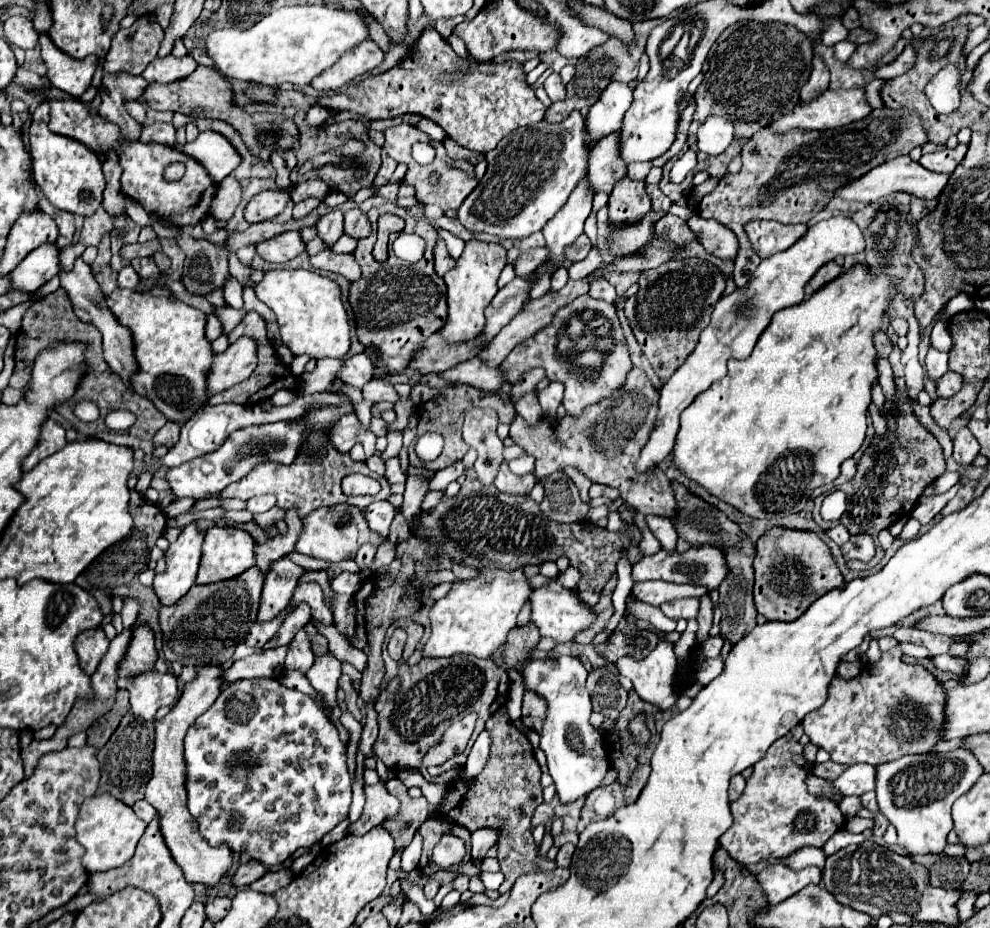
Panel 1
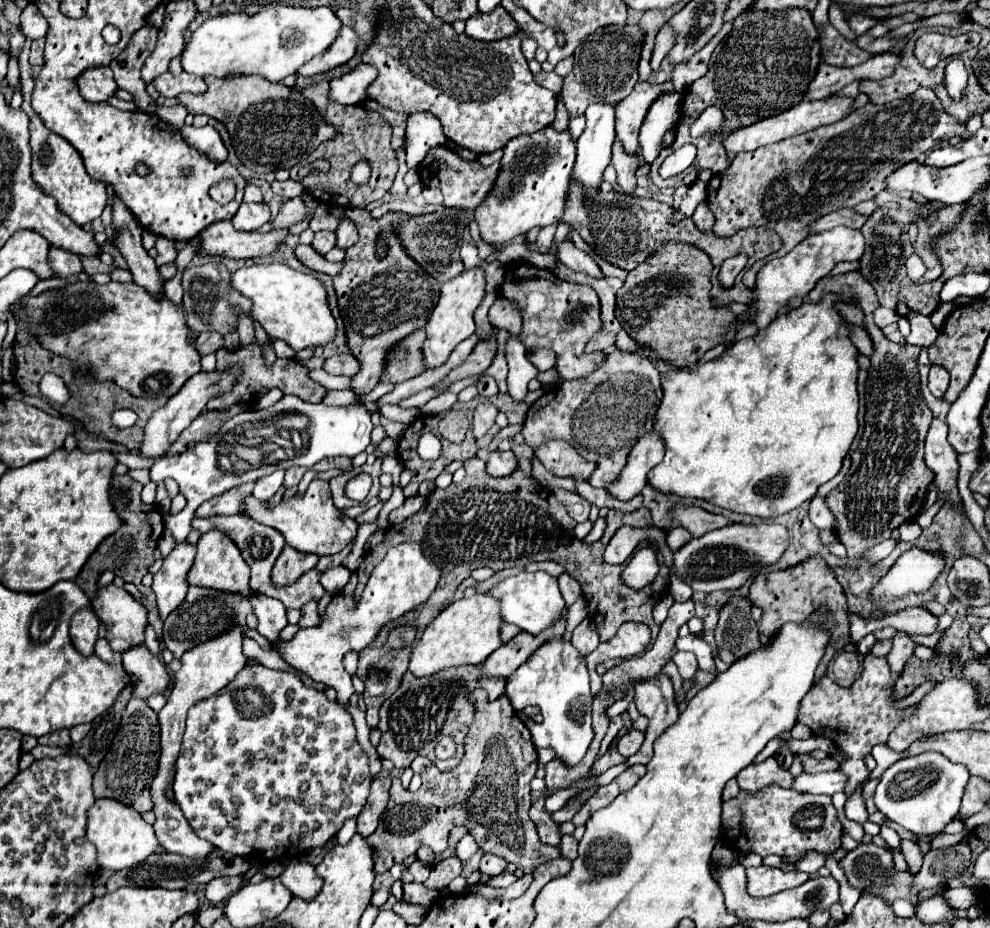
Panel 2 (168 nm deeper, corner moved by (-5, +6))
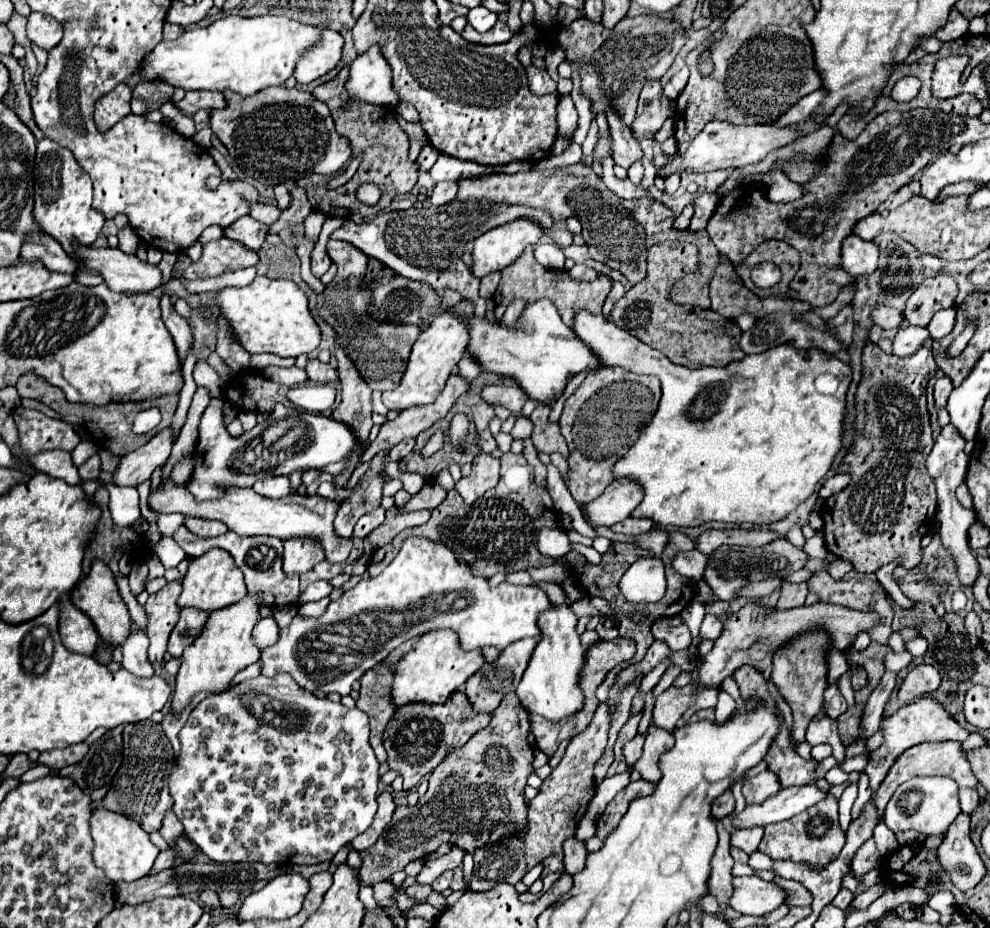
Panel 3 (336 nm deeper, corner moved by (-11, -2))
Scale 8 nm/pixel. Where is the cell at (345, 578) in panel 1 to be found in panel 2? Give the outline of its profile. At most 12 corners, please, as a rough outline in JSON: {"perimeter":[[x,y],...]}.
{"perimeter":[[345,566],[325,570],[319,582],[329,594],[339,594],[351,578]]}

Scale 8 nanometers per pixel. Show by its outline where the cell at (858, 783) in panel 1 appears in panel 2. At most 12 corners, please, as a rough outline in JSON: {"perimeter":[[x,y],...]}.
{"perimeter":[[841,770],[801,774],[793,790],[807,794],[843,792],[847,774]]}

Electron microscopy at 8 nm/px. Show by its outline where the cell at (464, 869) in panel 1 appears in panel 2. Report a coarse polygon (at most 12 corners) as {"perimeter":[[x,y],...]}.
{"perimeter":[[447,858],[431,868],[423,884],[443,890],[463,872],[459,858]]}

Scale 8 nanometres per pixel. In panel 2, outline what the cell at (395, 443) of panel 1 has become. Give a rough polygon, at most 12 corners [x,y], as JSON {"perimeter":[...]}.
{"perimeter":[[397,452],[383,454],[383,472],[400,486],[403,460]]}

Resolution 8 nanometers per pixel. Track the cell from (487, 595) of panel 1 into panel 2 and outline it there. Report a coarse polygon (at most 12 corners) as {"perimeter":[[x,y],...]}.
{"perimeter":[[491,594],[449,604],[423,632],[409,670],[481,664],[501,640]]}

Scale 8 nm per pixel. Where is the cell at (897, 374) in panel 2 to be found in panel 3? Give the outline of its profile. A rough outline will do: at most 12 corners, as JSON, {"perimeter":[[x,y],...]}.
{"perimeter":[[931,340],[863,348],[851,482],[825,546],[857,572],[921,562],[933,528]]}

